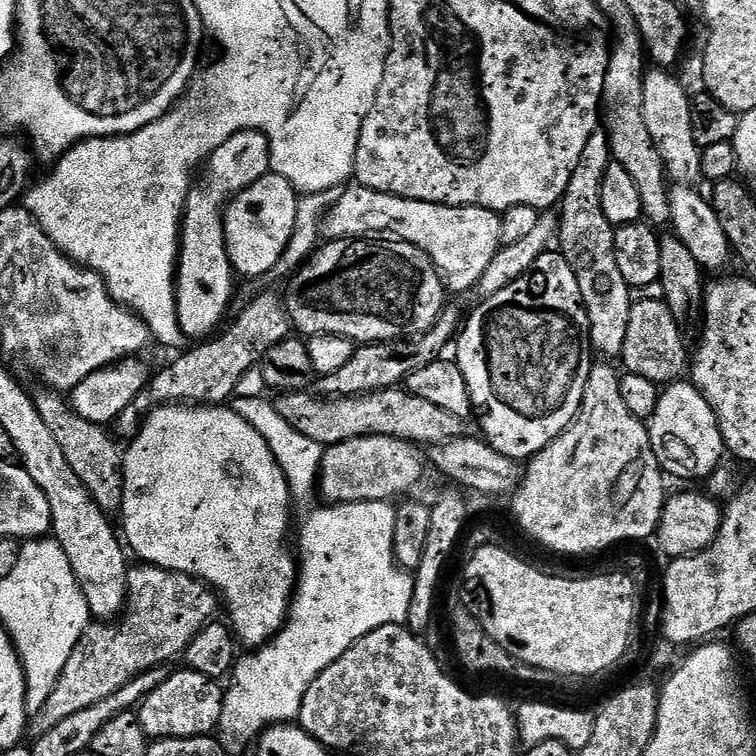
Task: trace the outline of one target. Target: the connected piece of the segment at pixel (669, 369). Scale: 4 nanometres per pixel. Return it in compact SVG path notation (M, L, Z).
M637 299L630 310L630 326L626 326L622 363L628 372L640 374L642 378L650 378L655 384L667 386L679 381L683 377L680 375L683 372L685 375L689 367L690 348L688 352L684 339L686 339L685 333L674 318L674 314L670 314L663 299Z

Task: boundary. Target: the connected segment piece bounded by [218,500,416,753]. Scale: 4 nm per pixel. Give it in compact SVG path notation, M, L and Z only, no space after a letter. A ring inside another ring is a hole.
M350 500L327 506L329 508L318 509L304 528L300 548L305 556L304 560L302 556L298 587L284 627L271 642L237 663L231 677L232 685L227 685L218 732L224 747L233 753L244 747L247 749L265 728L295 721L300 715L304 695L326 666L338 662L338 658L366 634L387 624L404 624L410 614L416 582L413 573L401 568L396 560L396 508L386 500Z

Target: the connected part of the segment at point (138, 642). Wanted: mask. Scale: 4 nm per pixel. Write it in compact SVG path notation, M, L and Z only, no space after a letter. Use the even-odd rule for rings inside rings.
M151 566L133 567L128 574L128 604L130 611L128 616L128 628L115 628L112 622L93 623L86 631L84 637L78 642L78 646L72 652L50 694L50 698L35 713L31 721L31 731L43 734L54 730L66 718L72 714L78 714L80 710L90 710L90 706L98 706L110 694L122 690L122 686L129 684L140 673L149 671L157 666L167 665L167 660L179 657L188 648L189 642L204 628L205 624L213 619L218 608L218 596L202 580L196 580L193 576L187 576L181 572L167 572L165 568Z

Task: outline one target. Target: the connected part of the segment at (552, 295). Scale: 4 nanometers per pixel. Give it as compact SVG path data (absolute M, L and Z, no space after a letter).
M556 250L543 252L526 276L510 282L510 286L480 303L472 317L469 320L467 317L463 323L455 343L454 363L466 378L473 405L480 407L481 404L485 408L480 416L480 428L487 444L498 450L498 454L527 462L559 438L580 413L594 363L588 307L584 305L582 290L578 290L578 278L570 262Z

